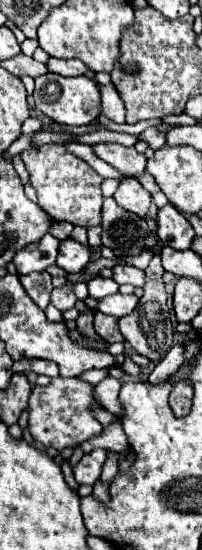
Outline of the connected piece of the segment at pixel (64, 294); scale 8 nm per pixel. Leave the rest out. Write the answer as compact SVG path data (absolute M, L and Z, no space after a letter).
M68 282L66 286L62 286L62 288L54 288L54 290L52 290L52 304L54 304L60 312L72 308L72 306L76 304L76 300L78 300L78 298L74 296L70 282Z

